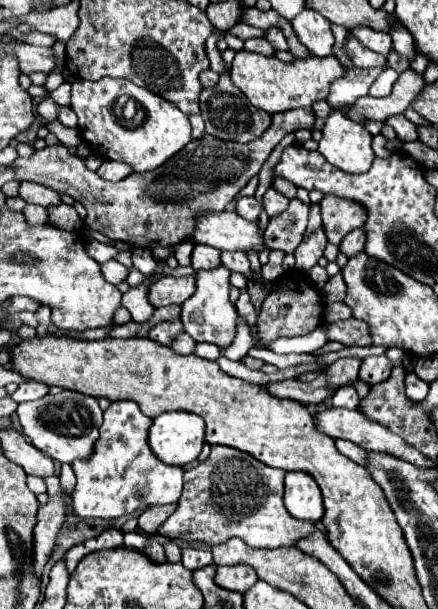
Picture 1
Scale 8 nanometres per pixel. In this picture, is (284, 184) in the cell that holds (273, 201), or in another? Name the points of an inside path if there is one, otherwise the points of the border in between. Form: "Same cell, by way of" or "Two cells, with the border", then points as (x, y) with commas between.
Two cells, with the border (272, 186), (274, 189), (276, 189), (276, 191), (279, 191), (280, 193), (282, 193), (282, 195), (288, 197), (289, 200)

